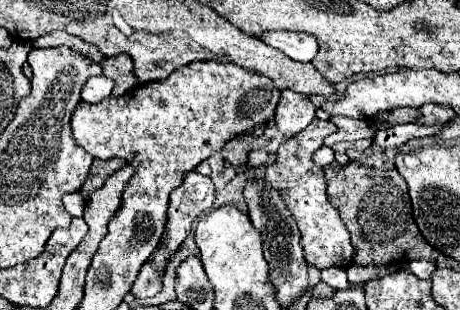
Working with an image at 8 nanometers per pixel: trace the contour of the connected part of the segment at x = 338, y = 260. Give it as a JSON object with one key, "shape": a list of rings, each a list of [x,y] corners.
{"shape":[[[313,118],[313,122],[305,130],[301,130],[297,136],[289,138],[279,146],[277,162],[267,168],[267,172],[271,172],[271,186],[279,190],[283,202],[287,204],[293,220],[299,226],[305,258],[317,268],[327,268],[327,266],[349,268],[351,256],[353,256],[349,232],[343,220],[339,218],[339,212],[327,202],[327,196],[325,196],[327,184],[323,178],[323,168],[319,168],[311,158],[313,152],[323,144],[323,138],[333,134],[335,130],[337,126],[331,120]]]}

